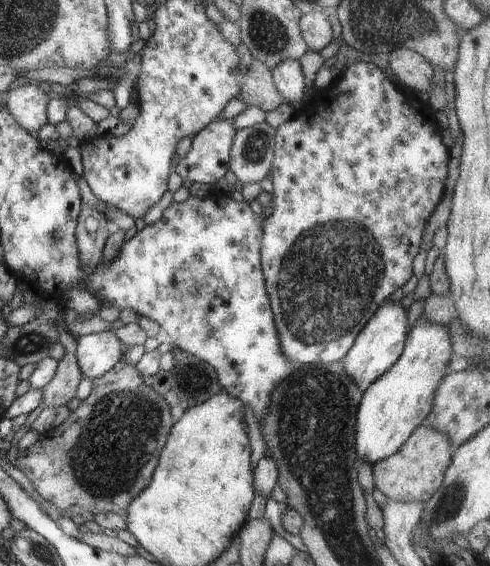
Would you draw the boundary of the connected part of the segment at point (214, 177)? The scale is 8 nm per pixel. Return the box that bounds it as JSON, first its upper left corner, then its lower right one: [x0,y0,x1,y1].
[176,119,237,188]

